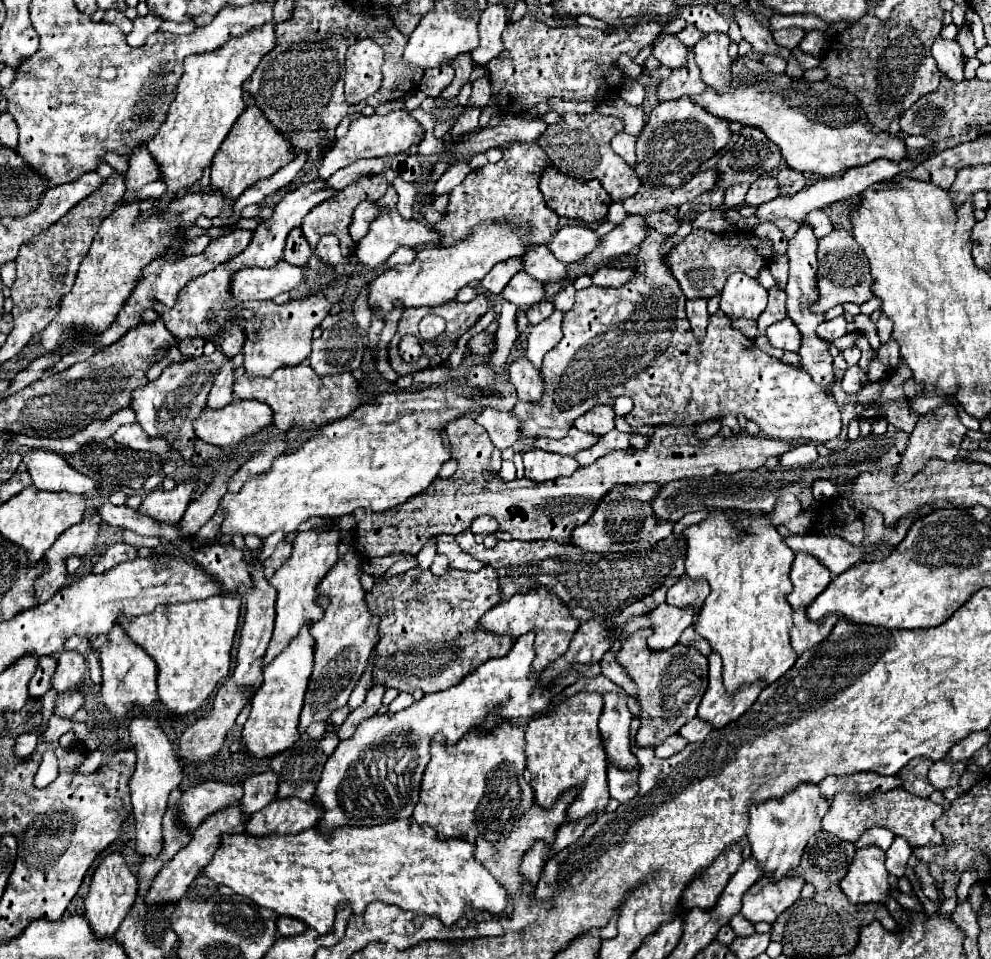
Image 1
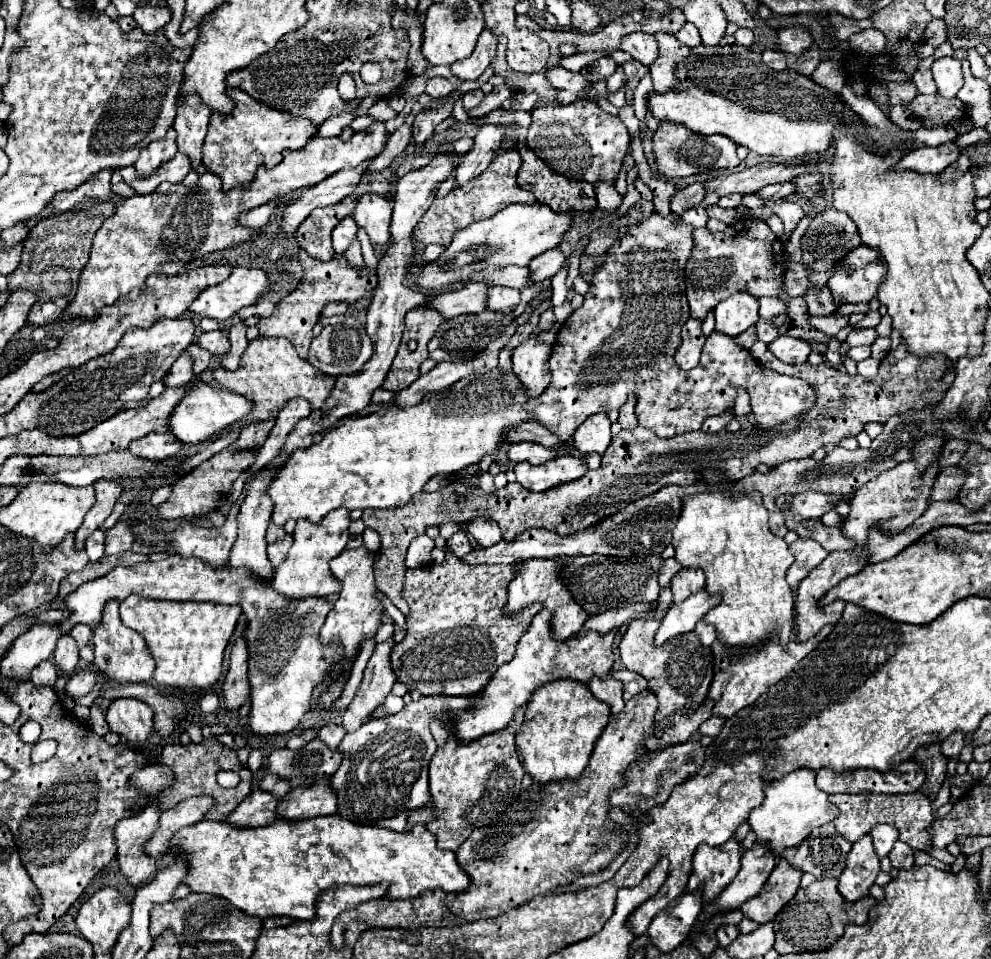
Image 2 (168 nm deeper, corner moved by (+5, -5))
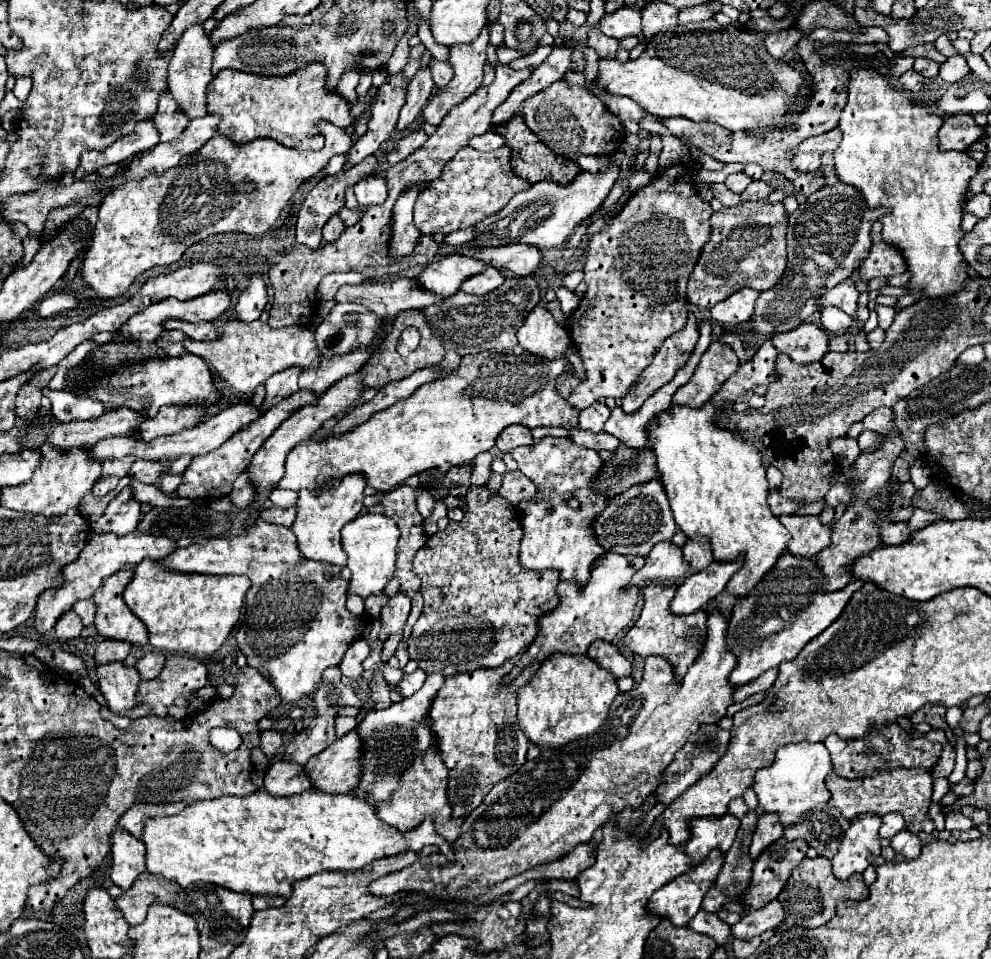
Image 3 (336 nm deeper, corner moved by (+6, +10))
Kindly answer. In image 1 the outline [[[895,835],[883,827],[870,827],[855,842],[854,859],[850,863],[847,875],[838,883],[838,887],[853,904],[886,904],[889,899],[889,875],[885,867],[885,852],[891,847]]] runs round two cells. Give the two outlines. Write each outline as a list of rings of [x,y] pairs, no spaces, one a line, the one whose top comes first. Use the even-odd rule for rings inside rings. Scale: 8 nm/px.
[[[870,827],[863,832],[863,835],[855,842],[854,847],[858,850],[863,847],[875,846],[887,852],[894,839],[895,835],[892,831],[883,827]]]
[[[875,846],[856,850],[847,875],[838,883],[838,887],[853,904],[886,904],[889,899],[889,875],[885,867],[885,852]]]

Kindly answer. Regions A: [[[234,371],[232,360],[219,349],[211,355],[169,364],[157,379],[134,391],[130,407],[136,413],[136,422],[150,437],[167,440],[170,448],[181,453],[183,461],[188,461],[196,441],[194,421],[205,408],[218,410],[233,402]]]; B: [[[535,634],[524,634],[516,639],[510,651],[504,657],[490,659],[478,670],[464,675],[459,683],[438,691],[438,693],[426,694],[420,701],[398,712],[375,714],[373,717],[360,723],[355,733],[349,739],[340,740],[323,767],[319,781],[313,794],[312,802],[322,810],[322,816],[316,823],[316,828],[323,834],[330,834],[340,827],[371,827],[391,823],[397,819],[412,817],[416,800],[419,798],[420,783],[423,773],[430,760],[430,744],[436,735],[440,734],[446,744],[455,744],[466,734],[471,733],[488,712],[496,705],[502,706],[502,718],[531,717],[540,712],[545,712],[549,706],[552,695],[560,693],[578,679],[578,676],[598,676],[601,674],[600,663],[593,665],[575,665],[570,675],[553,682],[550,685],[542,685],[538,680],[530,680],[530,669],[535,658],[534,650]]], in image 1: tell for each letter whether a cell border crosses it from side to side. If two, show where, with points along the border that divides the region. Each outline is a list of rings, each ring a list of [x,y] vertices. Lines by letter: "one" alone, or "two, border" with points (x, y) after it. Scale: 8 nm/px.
A: two, border (230, 360), (218, 371), (208, 392), (205, 401), (206, 407)
B: one

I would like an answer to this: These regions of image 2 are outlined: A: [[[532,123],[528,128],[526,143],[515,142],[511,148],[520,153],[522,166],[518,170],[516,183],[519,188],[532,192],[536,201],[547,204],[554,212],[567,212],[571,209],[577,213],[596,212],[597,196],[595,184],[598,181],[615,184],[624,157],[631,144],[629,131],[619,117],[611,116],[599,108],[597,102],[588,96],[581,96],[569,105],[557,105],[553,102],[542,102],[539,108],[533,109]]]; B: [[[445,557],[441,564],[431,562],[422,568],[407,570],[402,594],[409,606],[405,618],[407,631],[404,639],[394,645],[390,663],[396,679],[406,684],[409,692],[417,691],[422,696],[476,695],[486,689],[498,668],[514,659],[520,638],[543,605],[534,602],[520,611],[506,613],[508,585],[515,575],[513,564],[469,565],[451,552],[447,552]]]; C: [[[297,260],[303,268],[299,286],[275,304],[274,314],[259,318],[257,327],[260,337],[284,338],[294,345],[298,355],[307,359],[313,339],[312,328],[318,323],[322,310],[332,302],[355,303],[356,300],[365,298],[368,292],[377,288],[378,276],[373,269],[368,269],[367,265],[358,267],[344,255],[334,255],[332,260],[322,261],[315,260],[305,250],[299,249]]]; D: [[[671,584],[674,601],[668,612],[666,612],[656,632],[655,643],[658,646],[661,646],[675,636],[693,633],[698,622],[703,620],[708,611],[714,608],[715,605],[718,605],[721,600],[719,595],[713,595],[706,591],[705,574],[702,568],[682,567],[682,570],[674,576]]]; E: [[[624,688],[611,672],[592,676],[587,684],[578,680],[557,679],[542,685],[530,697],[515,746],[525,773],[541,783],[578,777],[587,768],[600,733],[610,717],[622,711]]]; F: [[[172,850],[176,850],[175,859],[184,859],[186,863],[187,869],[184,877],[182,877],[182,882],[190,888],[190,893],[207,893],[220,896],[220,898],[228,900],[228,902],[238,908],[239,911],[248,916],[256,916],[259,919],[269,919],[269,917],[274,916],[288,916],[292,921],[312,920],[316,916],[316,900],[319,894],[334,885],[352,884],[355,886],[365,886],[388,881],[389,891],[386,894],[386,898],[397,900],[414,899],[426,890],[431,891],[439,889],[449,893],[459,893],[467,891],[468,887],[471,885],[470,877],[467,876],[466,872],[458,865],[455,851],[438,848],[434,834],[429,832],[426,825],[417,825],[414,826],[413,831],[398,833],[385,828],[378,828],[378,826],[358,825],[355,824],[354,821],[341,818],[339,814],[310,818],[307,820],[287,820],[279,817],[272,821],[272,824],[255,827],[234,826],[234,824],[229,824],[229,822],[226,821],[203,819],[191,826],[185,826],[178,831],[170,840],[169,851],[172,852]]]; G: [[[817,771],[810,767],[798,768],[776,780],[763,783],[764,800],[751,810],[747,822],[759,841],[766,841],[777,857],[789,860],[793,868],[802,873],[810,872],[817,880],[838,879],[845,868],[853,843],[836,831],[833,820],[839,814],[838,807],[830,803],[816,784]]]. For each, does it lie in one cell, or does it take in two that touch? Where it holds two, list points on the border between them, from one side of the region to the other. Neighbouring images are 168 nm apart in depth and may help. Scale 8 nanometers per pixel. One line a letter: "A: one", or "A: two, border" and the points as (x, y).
A: two, border (525, 144), (557, 173), (572, 179), (585, 179), (594, 185)
B: one
C: one
D: two, border (704, 589), (702, 588), (684, 599), (673, 603)
E: two, border (587, 684), (591, 693), (609, 707), (611, 714)
F: one
G: two, border (832, 822), (816, 826), (798, 845), (788, 847), (781, 856)

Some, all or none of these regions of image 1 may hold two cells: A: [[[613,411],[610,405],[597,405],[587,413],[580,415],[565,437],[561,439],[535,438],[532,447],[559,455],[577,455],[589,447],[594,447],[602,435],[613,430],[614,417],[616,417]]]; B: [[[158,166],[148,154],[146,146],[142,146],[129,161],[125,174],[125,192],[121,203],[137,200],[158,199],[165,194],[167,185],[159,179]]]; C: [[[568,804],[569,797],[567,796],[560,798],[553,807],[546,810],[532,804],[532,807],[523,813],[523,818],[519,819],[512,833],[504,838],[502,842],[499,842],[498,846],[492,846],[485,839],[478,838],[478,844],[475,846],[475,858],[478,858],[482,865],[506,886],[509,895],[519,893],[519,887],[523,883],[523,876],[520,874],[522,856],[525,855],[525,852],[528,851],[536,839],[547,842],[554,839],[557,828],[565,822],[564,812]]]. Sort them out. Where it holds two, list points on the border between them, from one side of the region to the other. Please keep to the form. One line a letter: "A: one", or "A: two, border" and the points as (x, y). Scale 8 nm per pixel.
A: two, border (573, 426), (587, 431), (600, 436)
B: two, border (159, 179), (146, 183), (135, 194), (136, 198)
C: one

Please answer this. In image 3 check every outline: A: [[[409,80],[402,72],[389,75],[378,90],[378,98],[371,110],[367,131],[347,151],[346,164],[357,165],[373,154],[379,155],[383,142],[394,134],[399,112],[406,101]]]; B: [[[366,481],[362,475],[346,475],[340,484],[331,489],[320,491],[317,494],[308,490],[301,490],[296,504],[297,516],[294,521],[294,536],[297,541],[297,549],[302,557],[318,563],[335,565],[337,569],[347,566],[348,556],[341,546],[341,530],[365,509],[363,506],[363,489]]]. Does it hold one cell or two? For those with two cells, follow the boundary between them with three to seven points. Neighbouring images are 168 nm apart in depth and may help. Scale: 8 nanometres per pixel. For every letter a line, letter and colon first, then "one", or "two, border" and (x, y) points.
A: one
B: one

